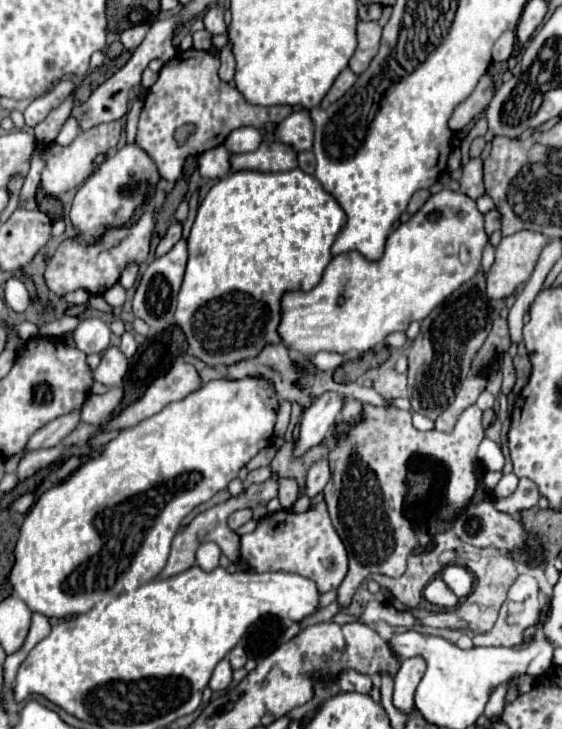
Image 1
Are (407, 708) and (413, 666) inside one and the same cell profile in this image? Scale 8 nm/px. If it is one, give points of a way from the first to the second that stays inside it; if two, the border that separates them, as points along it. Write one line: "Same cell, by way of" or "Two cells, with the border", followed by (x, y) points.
Same cell, by way of (410, 687)

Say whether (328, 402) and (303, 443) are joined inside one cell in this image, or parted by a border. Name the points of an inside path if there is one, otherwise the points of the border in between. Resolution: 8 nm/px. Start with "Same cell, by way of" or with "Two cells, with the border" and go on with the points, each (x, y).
Same cell, by way of (314, 422)

